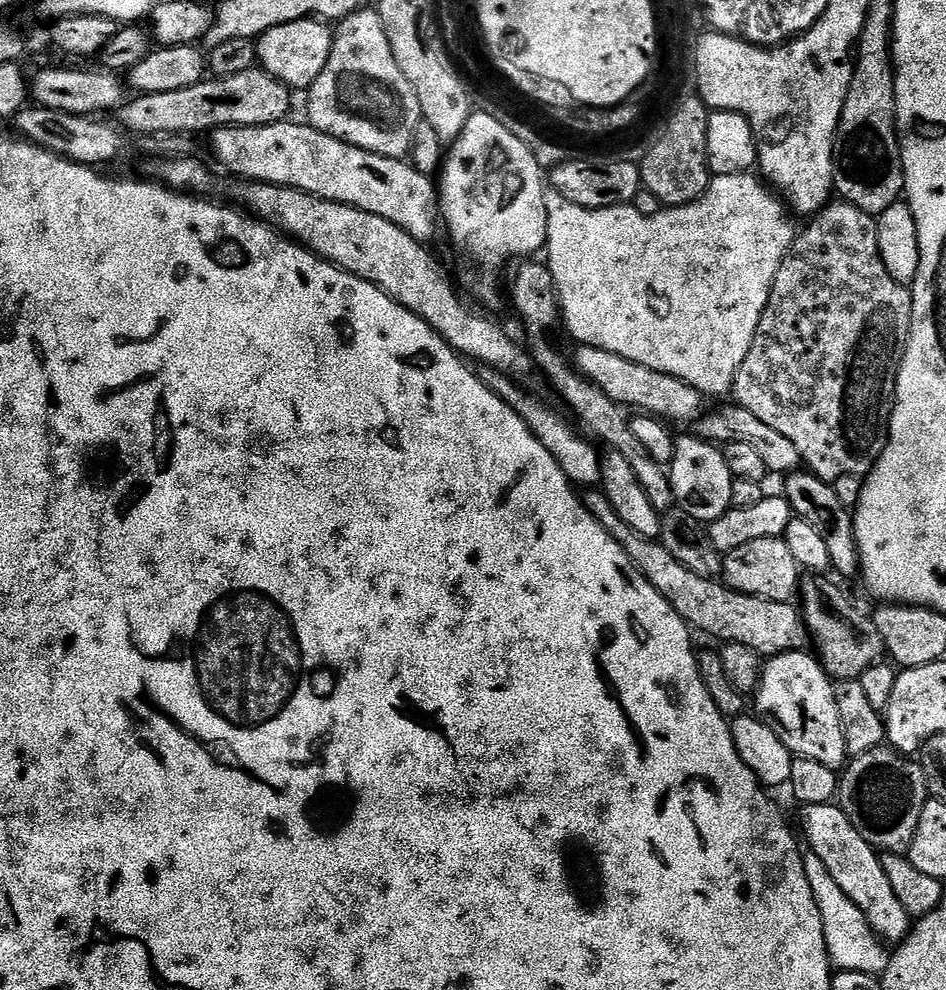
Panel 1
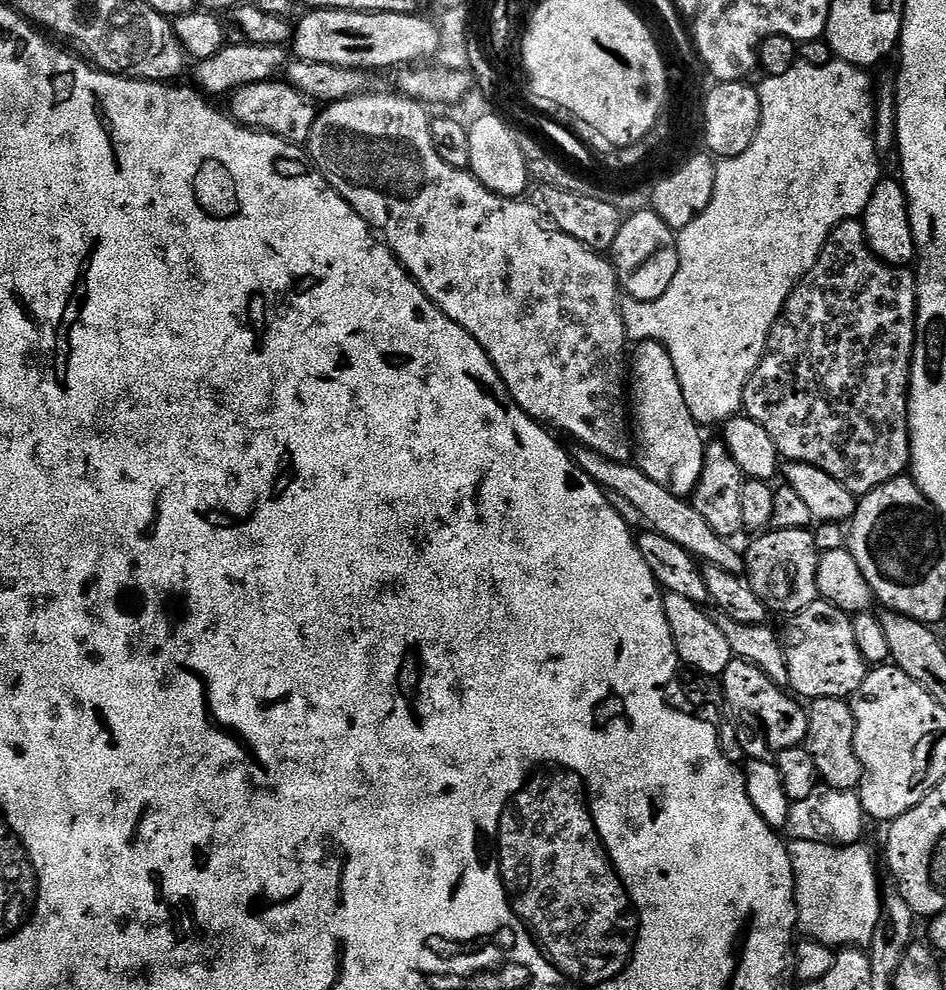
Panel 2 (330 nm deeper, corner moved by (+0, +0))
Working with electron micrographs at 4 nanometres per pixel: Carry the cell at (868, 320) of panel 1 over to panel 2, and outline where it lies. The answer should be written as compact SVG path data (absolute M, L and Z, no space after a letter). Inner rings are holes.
M859 219L844 220L828 235L828 241L820 252L818 262L806 275L800 277L796 289L788 295L784 311L776 319L772 333L768 335L768 345L760 365L748 379L744 391L743 415L750 417L774 442L777 452L788 462L806 462L826 470L830 478L842 482L846 490L859 498L870 490L890 482L895 476L905 475L909 471L912 459L912 446L908 439L908 380L912 376L912 347L916 344L916 277L907 267L885 264L870 249L864 238L864 226Z

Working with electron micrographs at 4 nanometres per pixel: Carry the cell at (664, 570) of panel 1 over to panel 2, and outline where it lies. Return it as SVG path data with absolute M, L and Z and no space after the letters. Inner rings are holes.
M817 599L804 612L795 617L796 629L786 636L784 653L788 659L788 684L797 697L811 702L818 698L850 698L868 677L870 665L862 658L858 642L854 642L854 626L849 613L838 610L827 600Z

